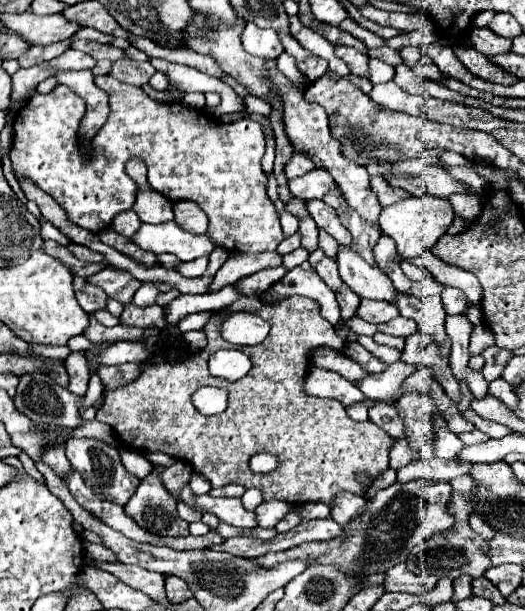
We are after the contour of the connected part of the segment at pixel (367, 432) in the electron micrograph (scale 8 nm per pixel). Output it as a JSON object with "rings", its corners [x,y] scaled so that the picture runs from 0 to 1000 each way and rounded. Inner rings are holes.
{"rings":[[[573,483],[520,499],[501,496],[497,486],[455,486],[440,499],[440,509],[493,512],[516,532],[501,561],[457,568],[482,596],[463,620],[417,620],[394,604],[398,581],[417,571],[450,570],[425,558],[417,545],[421,522],[406,519],[387,538],[398,555],[390,571],[379,578],[326,571],[307,597],[276,597],[265,620],[200,643],[200,663],[185,673],[185,689],[211,696],[234,732],[310,738],[333,751],[349,751],[394,781],[406,797],[455,791],[467,800],[493,800],[505,820],[531,817],[550,827],[585,820],[630,827],[634,813],[650,804],[695,810],[695,797],[680,791],[676,777],[699,774],[710,787],[718,774],[733,771],[749,718],[707,689],[684,692],[661,682],[646,656],[585,650],[577,643],[592,574],[608,565],[650,574],[657,565],[638,535],[611,519],[608,496]],[[387,630],[436,640],[436,666],[425,676],[390,682],[368,666],[364,646]],[[490,741],[524,745],[531,755],[524,771],[486,777],[474,768],[474,751]]]}

